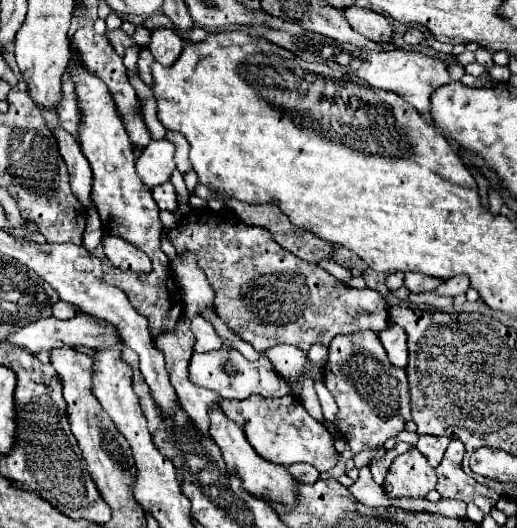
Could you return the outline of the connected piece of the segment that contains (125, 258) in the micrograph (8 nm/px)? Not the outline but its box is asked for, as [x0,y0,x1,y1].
[103,235,153,273]

